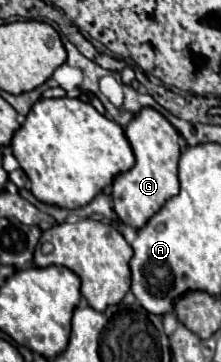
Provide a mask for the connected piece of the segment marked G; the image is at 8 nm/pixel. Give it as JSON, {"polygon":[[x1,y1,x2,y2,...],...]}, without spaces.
{"polygon":[[144,107,138,115,134,115,124,133,132,145,136,163,132,169,116,175,112,183,112,205,124,225,140,229,170,197,178,195,180,135,170,125,170,121,152,107]]}

